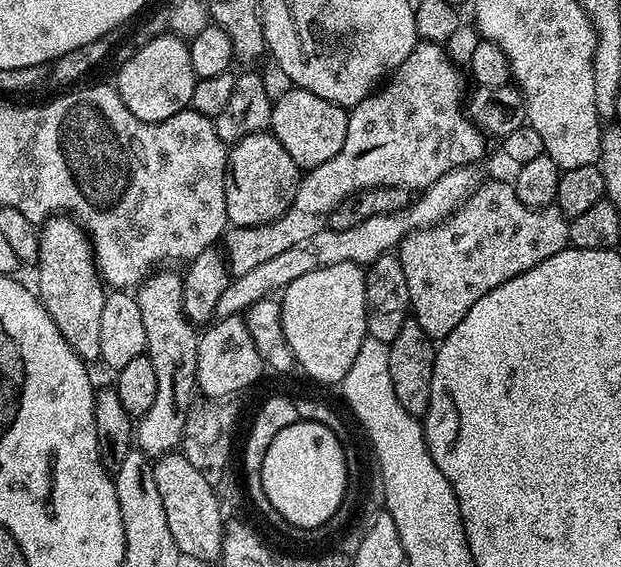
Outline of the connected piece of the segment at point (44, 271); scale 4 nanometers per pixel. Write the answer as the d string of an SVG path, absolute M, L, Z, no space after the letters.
M52 215L40 227L37 269L37 296L65 337L84 361L100 359L101 315L107 292L98 274L90 239L75 219Z

